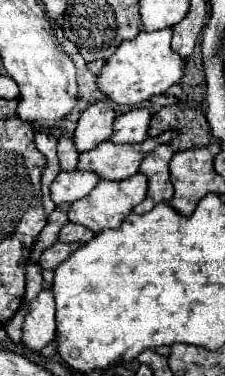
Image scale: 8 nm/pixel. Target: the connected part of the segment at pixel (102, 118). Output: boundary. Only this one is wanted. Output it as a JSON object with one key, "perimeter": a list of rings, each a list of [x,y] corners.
{"perimeter":[[[92,103],[78,119],[76,131],[74,131],[74,145],[78,153],[90,151],[102,141],[108,141],[112,135],[112,123],[114,123],[114,109],[104,103]]]}

